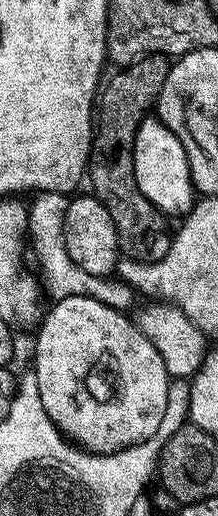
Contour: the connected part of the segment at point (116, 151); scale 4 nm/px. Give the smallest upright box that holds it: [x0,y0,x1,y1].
[88,55,172,263]

